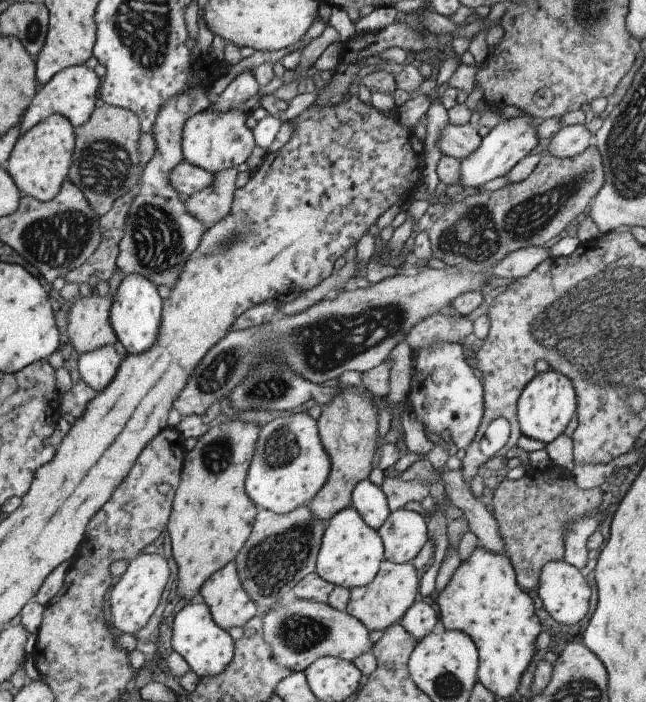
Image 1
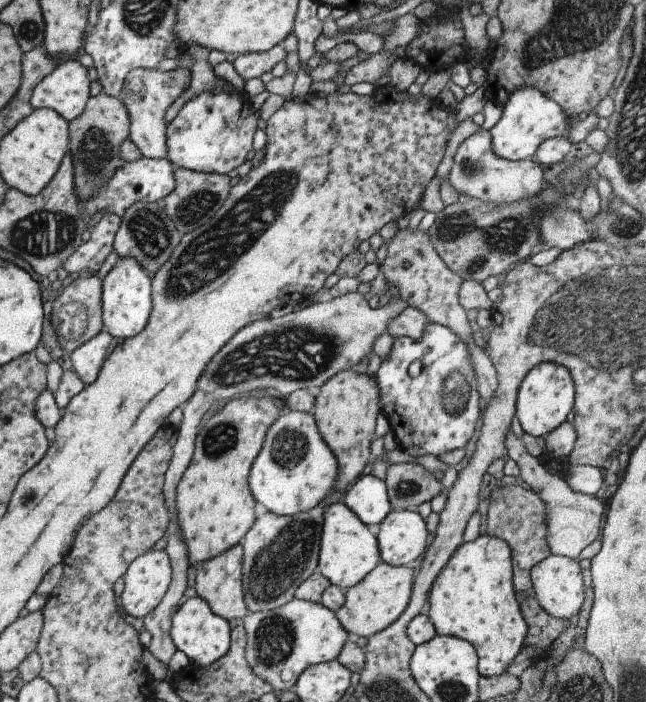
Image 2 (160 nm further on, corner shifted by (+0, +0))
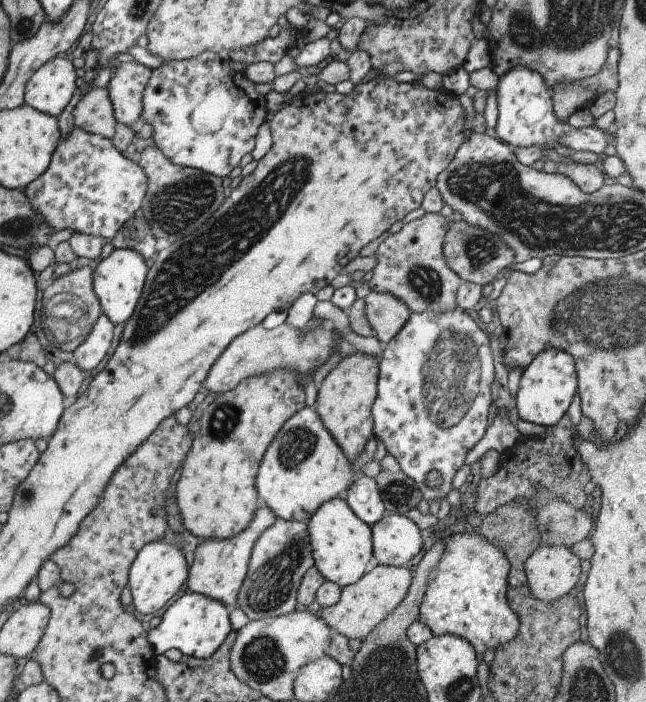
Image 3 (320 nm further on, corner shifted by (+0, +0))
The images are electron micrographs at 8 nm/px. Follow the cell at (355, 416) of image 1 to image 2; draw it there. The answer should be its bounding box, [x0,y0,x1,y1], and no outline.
[312,369,380,490]

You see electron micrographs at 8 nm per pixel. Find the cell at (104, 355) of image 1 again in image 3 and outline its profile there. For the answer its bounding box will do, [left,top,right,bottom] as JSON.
[72,313,114,371]

